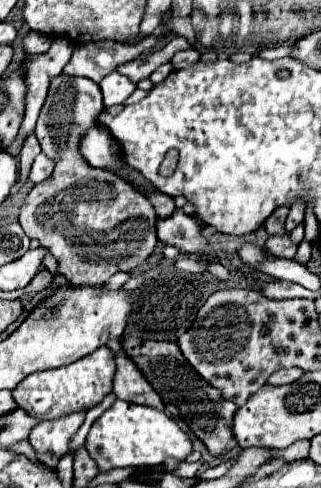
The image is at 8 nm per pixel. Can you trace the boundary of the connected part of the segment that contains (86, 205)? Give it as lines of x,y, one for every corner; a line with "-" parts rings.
60,74
52,80
48,98
40,110
40,118
36,124
36,138
40,140
42,152
54,160
54,172
48,180
36,184
30,194
26,196
22,208
20,208
20,226
24,228
28,238
40,240
40,244
52,252
52,256
58,262
58,274
62,274
70,284
102,284
112,274
124,270
130,272
142,262
146,262
154,246
156,238
156,210
148,196
134,190
126,180
122,180
118,174
110,174
100,168
92,168
82,152
80,152
80,140
82,136
98,122
98,116
104,112
100,86
92,82
90,78
82,76
66,76

